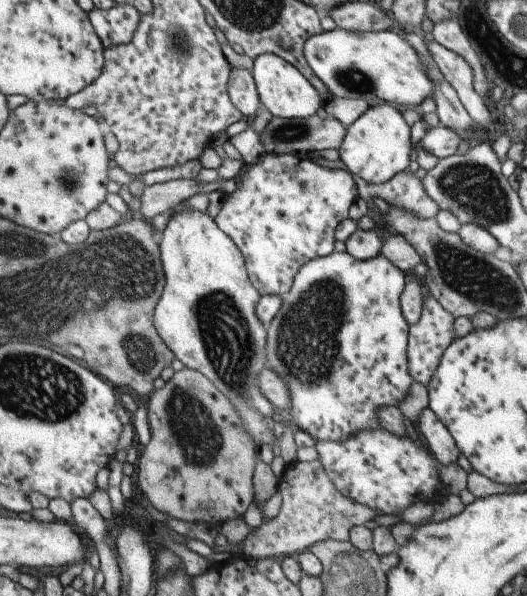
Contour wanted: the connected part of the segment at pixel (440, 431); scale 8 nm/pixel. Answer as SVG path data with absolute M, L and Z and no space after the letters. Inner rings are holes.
M424 407L418 415L417 425L419 440L412 441L408 436L399 436L389 433L382 428L365 428L352 433L343 441L321 440L314 446L319 455L319 461L324 465L334 486L359 505L368 507L374 512L383 515L398 515L407 507L417 502L434 503L449 494L448 488L441 482L438 466L455 465L459 455L450 433L444 425L434 416L434 413Z

